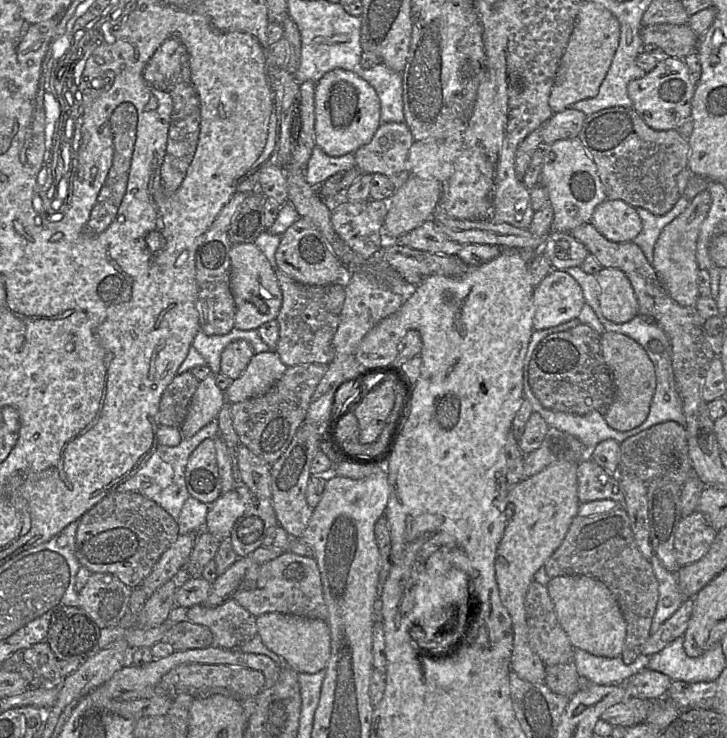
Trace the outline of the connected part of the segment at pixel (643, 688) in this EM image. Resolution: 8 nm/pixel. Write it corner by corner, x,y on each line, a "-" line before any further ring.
646,668
633,675
625,687
630,696
647,700
659,700
667,696
672,680
665,674

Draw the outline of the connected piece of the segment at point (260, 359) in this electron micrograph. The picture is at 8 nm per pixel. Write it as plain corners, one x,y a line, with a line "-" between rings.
275,350
254,354
245,371
225,391
226,402
237,403
262,396
287,368

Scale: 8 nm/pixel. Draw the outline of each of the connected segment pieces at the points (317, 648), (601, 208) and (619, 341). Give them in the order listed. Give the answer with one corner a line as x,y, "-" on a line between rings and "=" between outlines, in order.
269,612
256,617
257,634
264,645
282,657
297,671
314,674
326,669
331,649
330,628
327,621
293,614
=
606,199
596,206
590,222
606,239
616,243
632,241
642,230
636,208
623,200
=
605,331
601,335
602,354
615,386
615,396
605,409
605,420
614,430
630,431
648,417
656,390
655,367
647,352
632,338
617,332

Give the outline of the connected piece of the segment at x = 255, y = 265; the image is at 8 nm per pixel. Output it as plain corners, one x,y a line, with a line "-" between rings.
255,243
233,245
230,256
230,287
236,305
235,327
241,330
258,329
262,324
276,319
280,311
282,291
277,277

